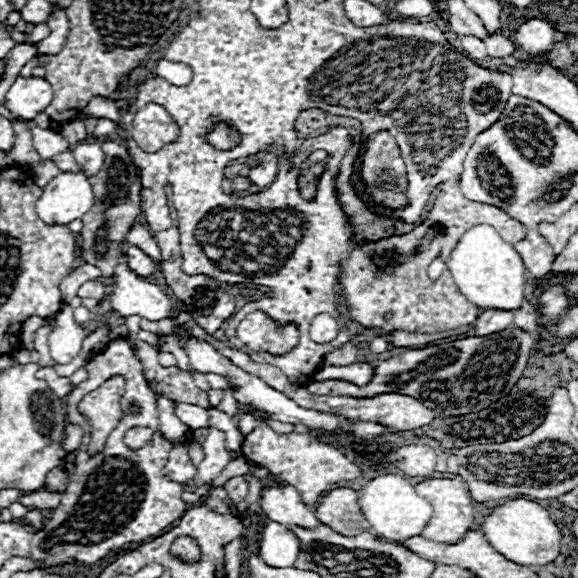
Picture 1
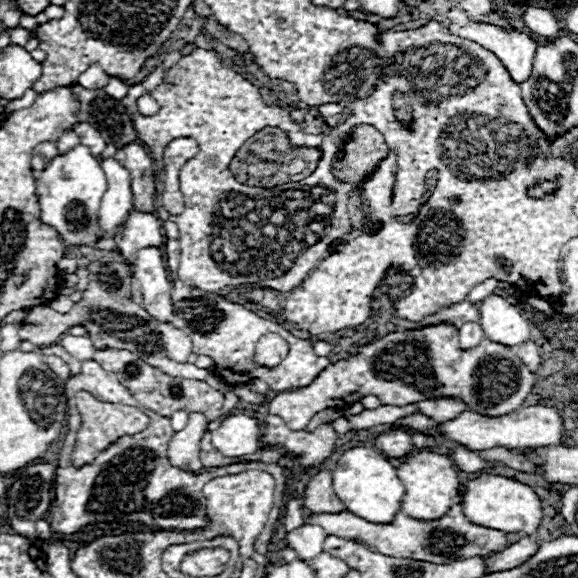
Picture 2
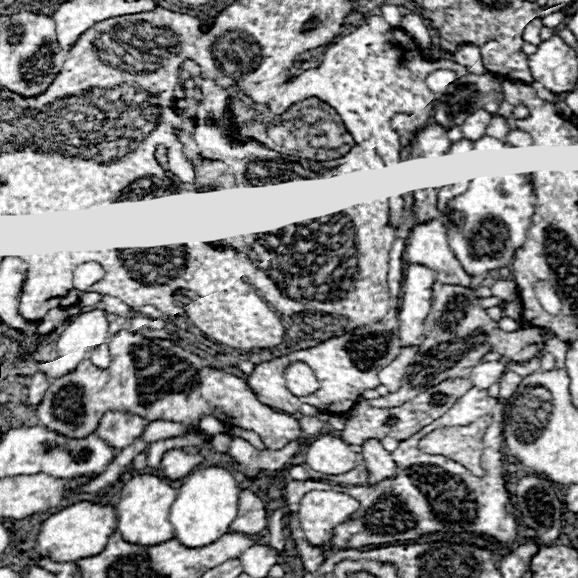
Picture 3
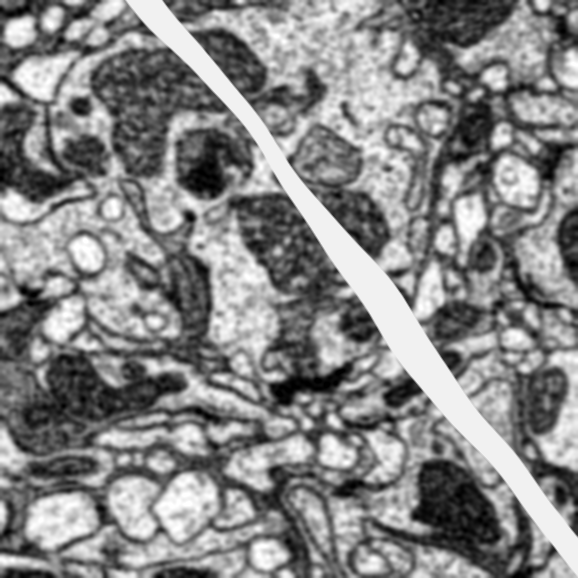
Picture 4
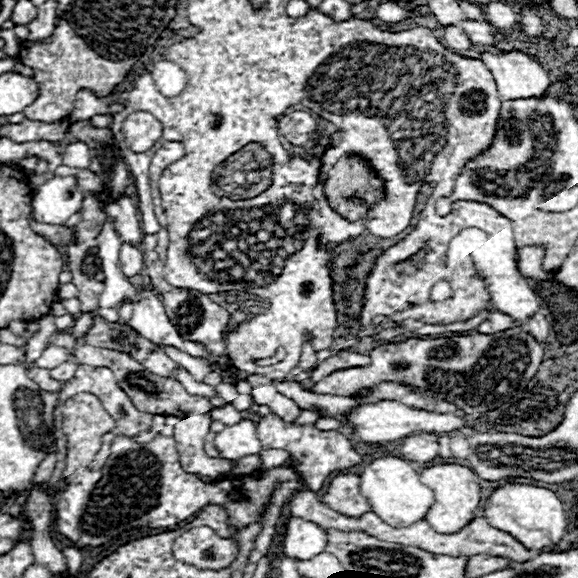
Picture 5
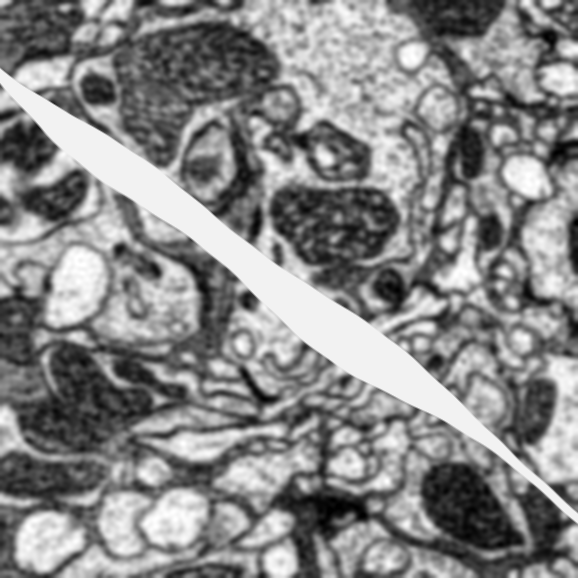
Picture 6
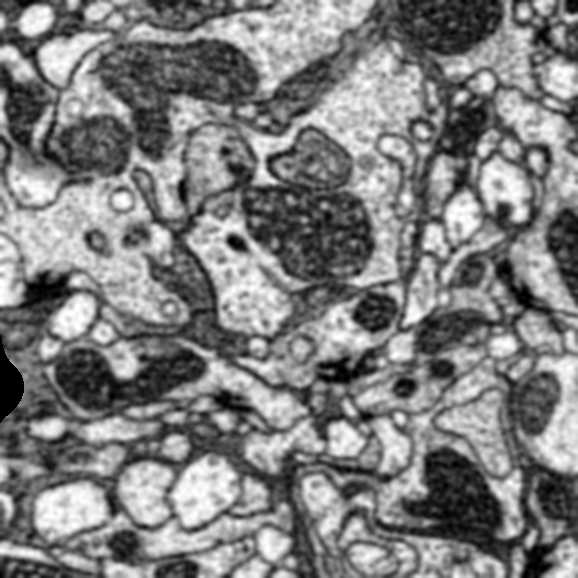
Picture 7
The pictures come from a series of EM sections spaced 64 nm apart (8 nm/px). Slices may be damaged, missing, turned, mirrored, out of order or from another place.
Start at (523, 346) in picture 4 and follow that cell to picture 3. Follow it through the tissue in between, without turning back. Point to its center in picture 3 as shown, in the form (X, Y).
(485, 373)

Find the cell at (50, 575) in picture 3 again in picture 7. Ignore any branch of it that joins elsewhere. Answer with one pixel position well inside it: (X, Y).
(75, 562)

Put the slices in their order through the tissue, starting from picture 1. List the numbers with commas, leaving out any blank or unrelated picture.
1, 6, 5, 4, 7, 2, 3

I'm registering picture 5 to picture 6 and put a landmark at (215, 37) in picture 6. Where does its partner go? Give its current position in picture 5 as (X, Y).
(359, 56)

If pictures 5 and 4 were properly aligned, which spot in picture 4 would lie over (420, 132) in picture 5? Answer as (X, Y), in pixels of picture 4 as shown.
(135, 133)

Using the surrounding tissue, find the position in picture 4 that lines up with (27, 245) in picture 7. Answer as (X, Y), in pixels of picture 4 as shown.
(16, 254)

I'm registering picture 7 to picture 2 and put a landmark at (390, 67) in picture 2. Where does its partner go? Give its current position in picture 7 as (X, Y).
(187, 67)

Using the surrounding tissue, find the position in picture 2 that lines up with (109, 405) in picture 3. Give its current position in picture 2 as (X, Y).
(459, 383)

